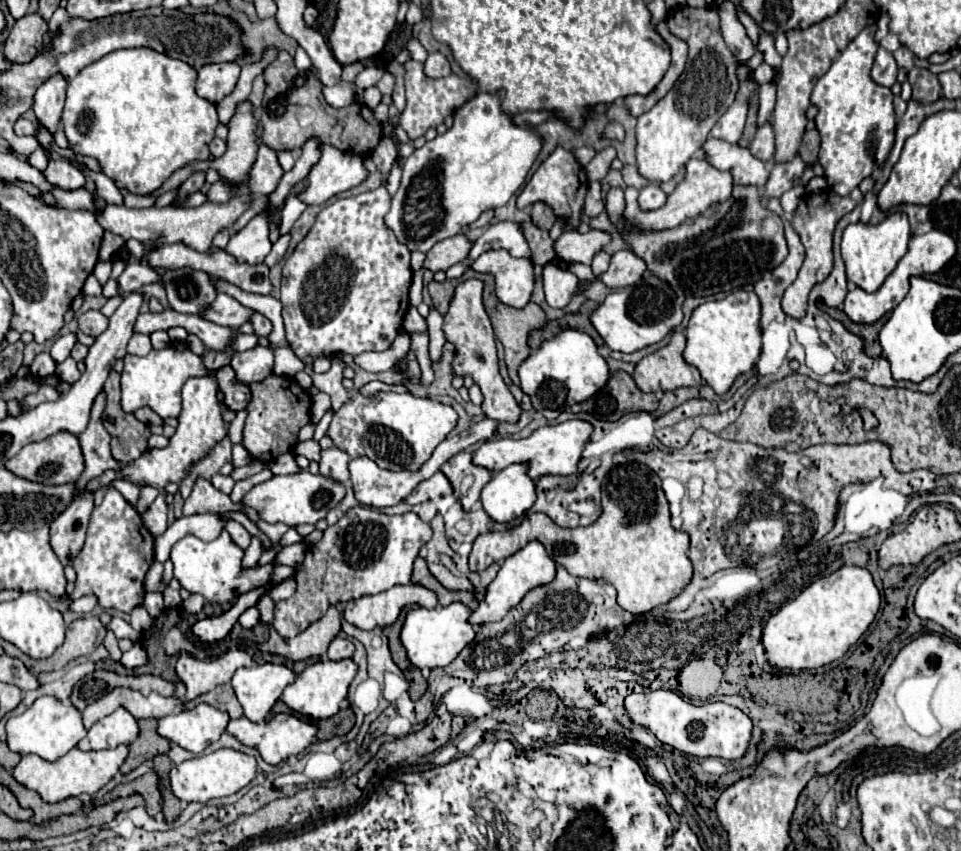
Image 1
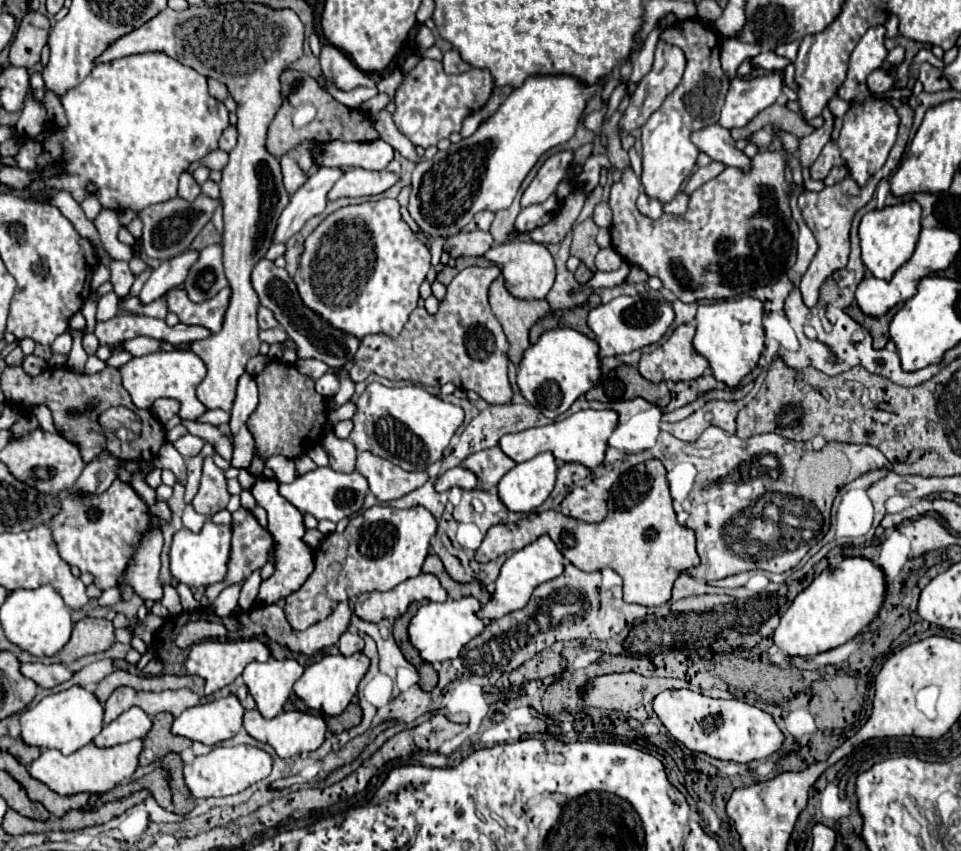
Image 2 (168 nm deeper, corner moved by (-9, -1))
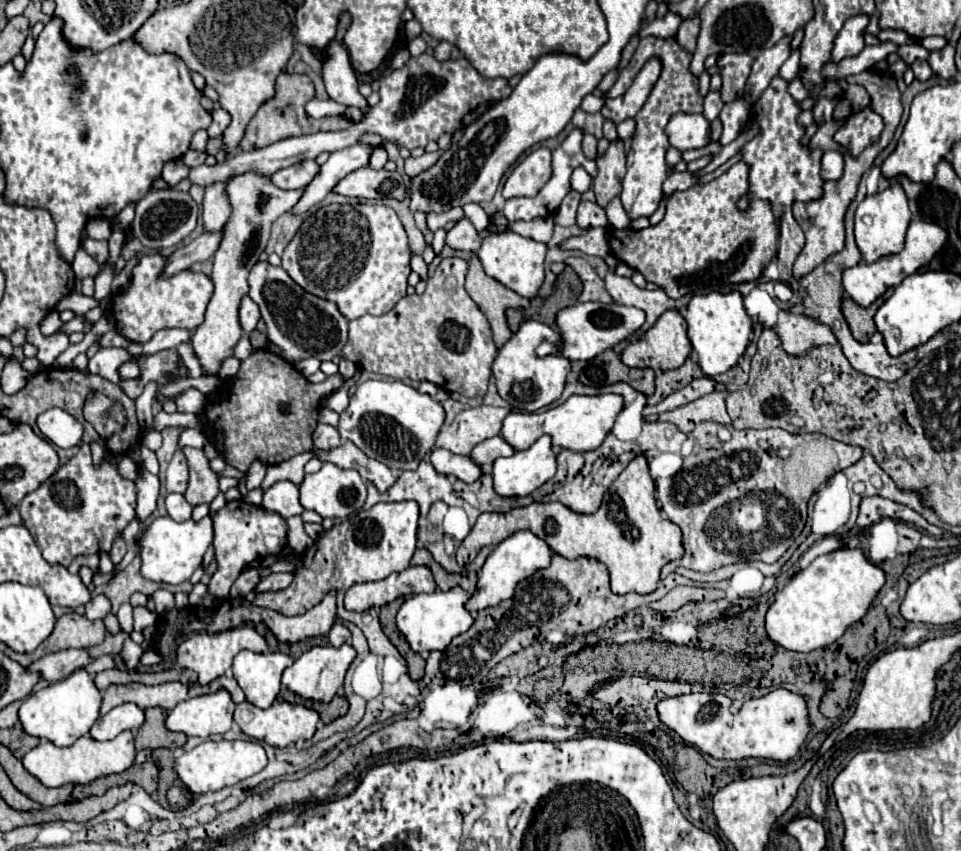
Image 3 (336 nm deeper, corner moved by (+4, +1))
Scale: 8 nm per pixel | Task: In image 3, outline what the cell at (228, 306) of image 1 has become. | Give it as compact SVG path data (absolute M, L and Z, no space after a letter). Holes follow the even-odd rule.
M162 255L140 257L140 263L132 271L130 287L118 291L112 299L110 313L116 319L116 327L126 339L134 343L150 341L150 337L164 327L180 327L194 331L204 321L204 311L214 291L212 279L204 273L194 271L182 271L170 279L158 279L164 261L166 257Z

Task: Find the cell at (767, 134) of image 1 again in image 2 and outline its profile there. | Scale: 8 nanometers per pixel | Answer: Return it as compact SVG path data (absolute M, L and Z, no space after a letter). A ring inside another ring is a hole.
M777 151L757 153L751 159L749 171L727 167L721 175L701 185L689 195L687 213L683 215L661 215L657 221L643 217L635 209L642 188L639 177L627 167L617 183L611 185L609 207L613 211L611 239L613 249L629 265L637 265L651 277L659 277L663 287L671 289L683 303L695 303L701 299L729 299L751 293L757 287L777 283L795 265L797 255L797 223L791 217L789 193L785 185L785 161Z

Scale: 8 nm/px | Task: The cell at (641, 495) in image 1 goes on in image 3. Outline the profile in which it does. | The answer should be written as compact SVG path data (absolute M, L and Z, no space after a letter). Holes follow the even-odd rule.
M642 455L632 459L610 485L594 515L574 513L558 501L532 503L508 513L482 513L456 553L458 565L464 567L480 553L482 547L494 547L516 531L532 531L544 539L554 553L566 559L594 557L602 561L610 571L610 583L616 595L654 593L660 581L660 569L672 559L680 559L684 555L682 531L678 525L660 515L654 499L654 479L648 473L648 461Z

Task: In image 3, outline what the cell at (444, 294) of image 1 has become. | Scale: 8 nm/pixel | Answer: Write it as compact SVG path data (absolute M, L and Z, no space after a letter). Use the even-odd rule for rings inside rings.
M448 245L442 249L442 255L440 255L440 257L436 257L436 261L428 267L428 269L430 269L430 273L436 269L438 259L442 259L442 257L454 257L454 255L456 255L456 257L462 257L462 259L466 259L466 261L468 261L470 269L468 269L468 275L466 275L466 291L468 291L468 295L472 297L472 301L480 307L480 311L488 317L490 327L492 327L492 333L494 333L494 343L496 343L496 347L498 347L498 349L502 349L502 343L506 343L506 339L510 339L510 335L512 335L512 331L508 329L508 321L506 321L506 309L520 309L520 307L528 307L528 305L530 305L530 299L520 297L518 293L514 293L514 291L506 289L506 287L504 287L502 283L498 283L496 279L488 277L488 275L484 273L482 263L480 263L480 259L476 257L476 253L454 251L454 249L450 249Z

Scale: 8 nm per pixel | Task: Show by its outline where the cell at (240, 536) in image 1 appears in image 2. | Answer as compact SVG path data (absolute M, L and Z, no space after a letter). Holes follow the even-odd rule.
M239 507L239 509L233 513L233 523L231 523L231 527L233 527L233 543L231 543L231 555L229 555L229 563L227 563L227 575L225 575L223 581L219 581L219 583L215 583L215 585L209 585L209 587L205 589L205 595L203 595L203 599L201 599L201 605L203 605L203 607L211 605L211 603L217 599L217 595L219 595L225 587L235 585L235 583L243 583L253 571L261 569L261 567L269 561L269 551L271 551L271 547L273 547L273 537L271 537L271 533L269 533L265 527L259 525L259 521L253 517L251 511Z

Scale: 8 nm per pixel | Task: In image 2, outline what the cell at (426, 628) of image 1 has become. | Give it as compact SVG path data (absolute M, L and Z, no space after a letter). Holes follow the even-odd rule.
M461 597L461 599L447 599L443 603L425 603L419 607L415 617L409 623L409 639L419 649L421 657L427 663L437 663L445 659L459 657L461 647L477 637L483 631L483 621L477 617L477 611L481 609L479 601L475 597Z

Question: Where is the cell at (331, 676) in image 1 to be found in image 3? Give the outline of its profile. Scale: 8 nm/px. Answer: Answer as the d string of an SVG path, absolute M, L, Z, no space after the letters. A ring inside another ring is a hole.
M344 643L342 647L314 647L310 651L306 651L302 657L298 657L294 661L292 667L288 667L282 675L282 685L290 691L294 691L296 695L304 697L304 699L312 699L312 701L320 701L320 703L330 703L332 697L338 693L338 689L344 683L344 675L350 667L350 663L354 661L356 651L352 645Z

